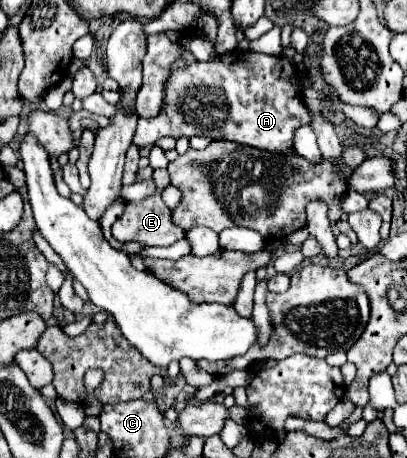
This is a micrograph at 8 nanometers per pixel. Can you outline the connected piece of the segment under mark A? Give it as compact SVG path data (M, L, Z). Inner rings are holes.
M236 49L224 57L216 55L212 61L194 61L170 73L164 93L164 109L152 119L138 119L134 133L138 147L154 145L160 137L204 135L216 141L224 139L274 153L290 153L294 149L294 129L308 123L296 69L284 57Z

